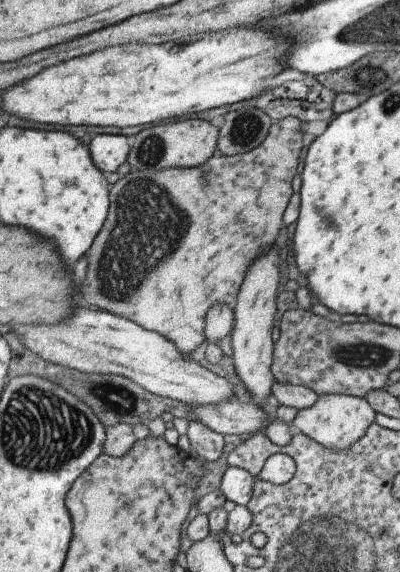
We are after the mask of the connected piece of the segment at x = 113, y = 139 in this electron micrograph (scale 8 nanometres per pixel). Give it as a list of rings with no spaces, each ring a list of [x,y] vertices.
[[[121,134],[97,135],[89,143],[89,151],[93,163],[103,172],[117,171],[119,166],[128,159],[130,146],[127,136]]]

